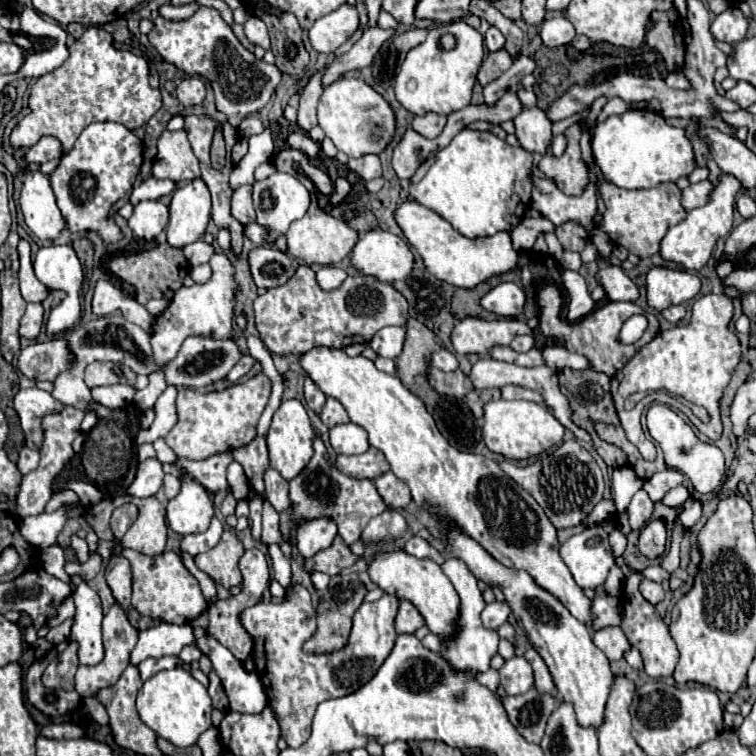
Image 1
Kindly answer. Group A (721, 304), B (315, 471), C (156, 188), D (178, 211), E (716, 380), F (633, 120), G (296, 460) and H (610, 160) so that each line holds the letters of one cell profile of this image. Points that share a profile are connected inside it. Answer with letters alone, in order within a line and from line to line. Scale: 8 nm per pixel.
A E
B
C
D
F H
G

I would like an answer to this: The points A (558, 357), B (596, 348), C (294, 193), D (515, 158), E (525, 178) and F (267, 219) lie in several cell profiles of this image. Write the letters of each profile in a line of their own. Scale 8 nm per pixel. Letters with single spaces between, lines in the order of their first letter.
A
B
C F
D E

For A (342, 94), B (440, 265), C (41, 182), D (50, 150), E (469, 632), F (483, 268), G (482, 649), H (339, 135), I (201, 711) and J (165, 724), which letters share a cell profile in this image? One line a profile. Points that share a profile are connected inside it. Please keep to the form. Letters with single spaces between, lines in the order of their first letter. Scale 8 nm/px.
A H
B F
C
D
E G
I J

